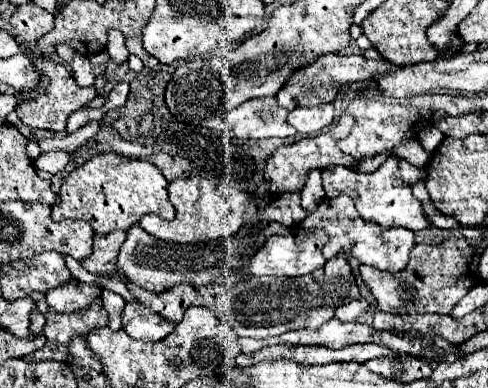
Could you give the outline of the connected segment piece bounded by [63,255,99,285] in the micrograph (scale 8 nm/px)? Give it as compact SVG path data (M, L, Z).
M63 255L63 261L65 261L65 267L69 269L69 273L73 275L73 279L83 281L83 283L95 283L95 285L97 285L99 275L91 275L91 273L87 273L87 271L81 267L81 263L77 263L71 255Z

